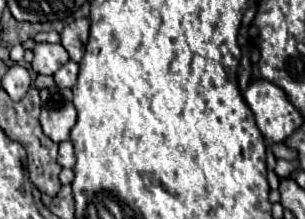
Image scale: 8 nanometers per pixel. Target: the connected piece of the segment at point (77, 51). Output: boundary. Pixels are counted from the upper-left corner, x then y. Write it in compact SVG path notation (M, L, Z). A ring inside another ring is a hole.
M77 19L69 23L63 33L61 33L61 45L67 49L71 61L81 61L83 49L89 39L89 21L87 19Z

